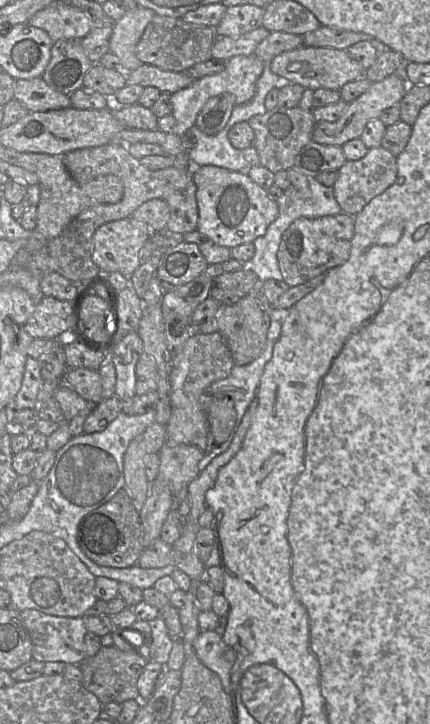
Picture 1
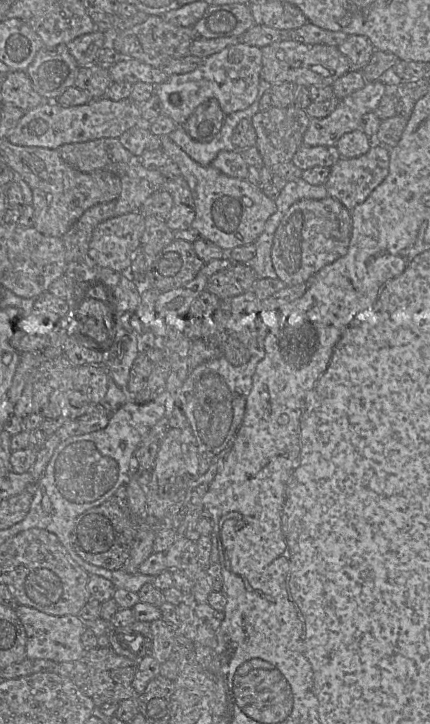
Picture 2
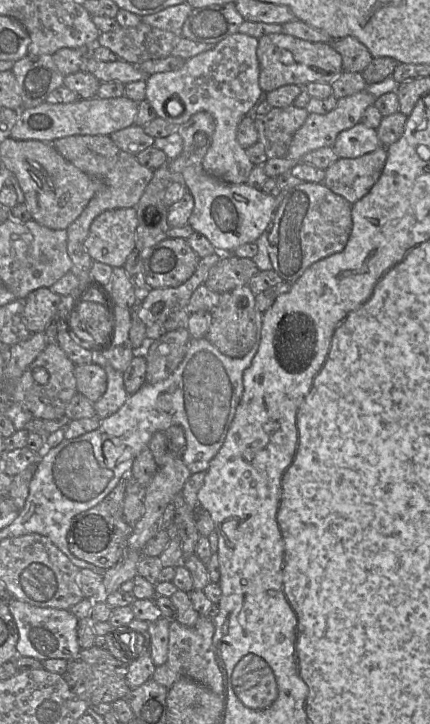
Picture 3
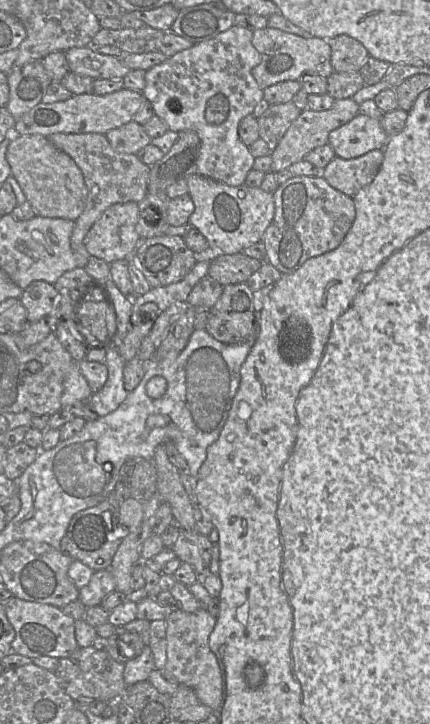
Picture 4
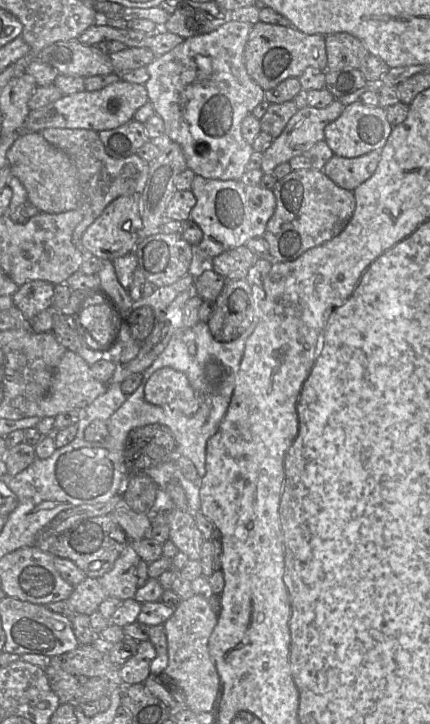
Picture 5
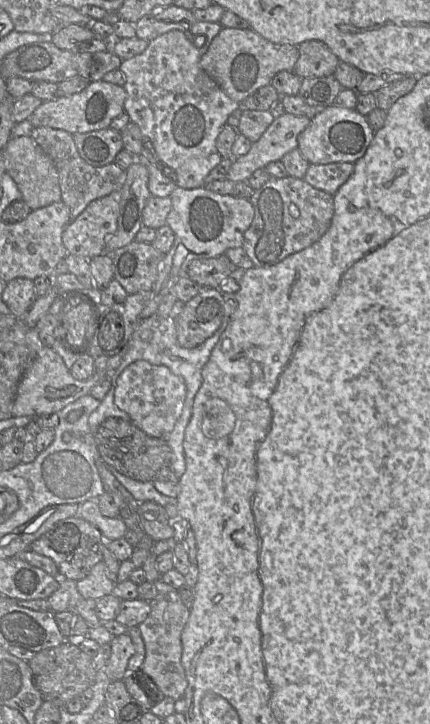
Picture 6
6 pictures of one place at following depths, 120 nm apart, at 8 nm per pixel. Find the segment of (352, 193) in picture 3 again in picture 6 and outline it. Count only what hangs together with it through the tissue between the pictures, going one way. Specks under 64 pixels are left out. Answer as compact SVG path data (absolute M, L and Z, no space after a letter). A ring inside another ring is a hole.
M335 162L329 164L309 164L303 179L314 188L334 195L349 179L354 163Z

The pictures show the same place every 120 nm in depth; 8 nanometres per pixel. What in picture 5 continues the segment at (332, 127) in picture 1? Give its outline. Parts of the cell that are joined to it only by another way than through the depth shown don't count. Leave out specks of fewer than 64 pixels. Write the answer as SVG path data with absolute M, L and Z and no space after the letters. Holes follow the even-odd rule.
M335 99L325 108L307 105L299 109L288 121L282 133L275 139L262 158L261 170L273 174L274 169L303 155L314 144L324 140L325 127L336 120L344 111L345 105Z

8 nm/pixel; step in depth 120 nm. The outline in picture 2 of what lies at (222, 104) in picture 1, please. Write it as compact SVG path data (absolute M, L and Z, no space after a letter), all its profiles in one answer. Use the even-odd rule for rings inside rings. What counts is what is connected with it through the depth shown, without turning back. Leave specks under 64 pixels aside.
M216 99L199 105L182 126L197 142L209 142L220 131L225 121L225 113Z

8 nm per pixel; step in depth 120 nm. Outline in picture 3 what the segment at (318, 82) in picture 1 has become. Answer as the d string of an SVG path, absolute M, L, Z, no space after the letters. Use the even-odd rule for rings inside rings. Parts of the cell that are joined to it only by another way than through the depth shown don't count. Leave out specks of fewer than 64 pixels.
M284 33L258 39L259 85L264 93L293 84L305 87L312 82L330 83L343 72L341 55L329 43L312 42Z

